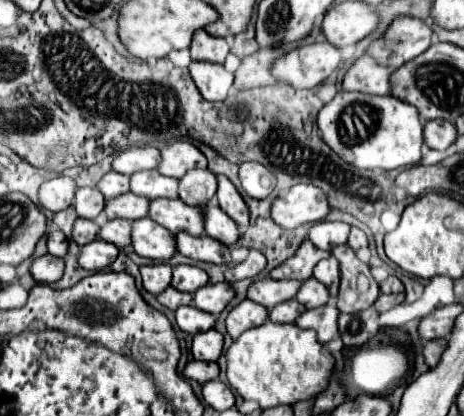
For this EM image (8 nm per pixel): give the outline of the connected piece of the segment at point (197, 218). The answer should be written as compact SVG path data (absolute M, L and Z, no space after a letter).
M155 198L149 202L149 214L153 222L167 228L171 234L177 232L189 232L191 236L203 234L203 218L201 208L191 208L179 198Z

